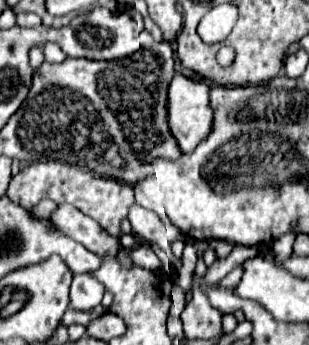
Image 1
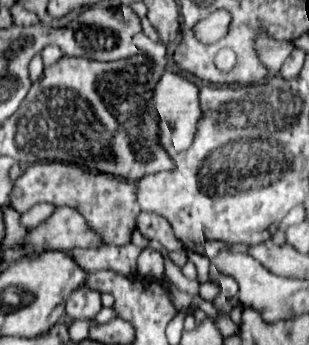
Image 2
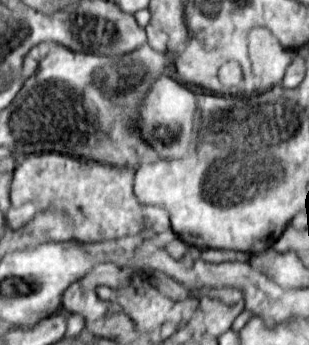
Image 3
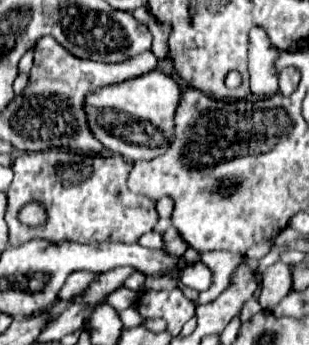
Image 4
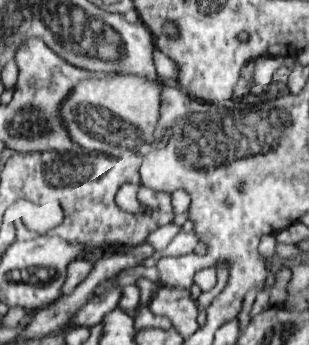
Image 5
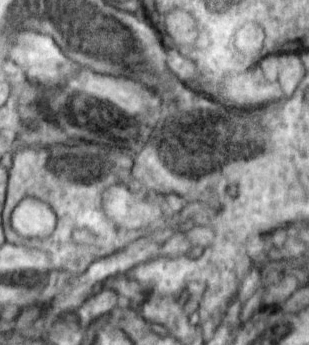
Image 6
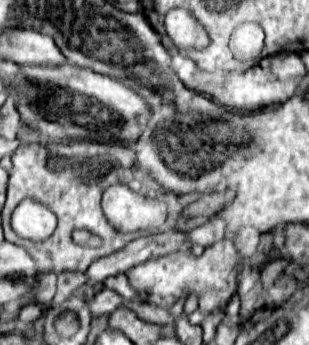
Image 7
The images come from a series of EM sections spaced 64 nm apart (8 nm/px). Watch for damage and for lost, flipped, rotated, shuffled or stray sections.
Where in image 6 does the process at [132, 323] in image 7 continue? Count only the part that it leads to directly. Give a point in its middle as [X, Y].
[132, 321]

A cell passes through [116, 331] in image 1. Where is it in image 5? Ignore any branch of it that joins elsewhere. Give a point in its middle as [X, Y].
[154, 344]

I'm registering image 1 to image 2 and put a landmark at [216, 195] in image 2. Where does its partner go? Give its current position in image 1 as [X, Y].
[218, 196]

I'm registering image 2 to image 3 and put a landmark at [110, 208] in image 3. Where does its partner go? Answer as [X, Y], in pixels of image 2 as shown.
[113, 216]

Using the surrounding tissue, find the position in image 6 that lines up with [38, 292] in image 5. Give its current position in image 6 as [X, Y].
[29, 295]

